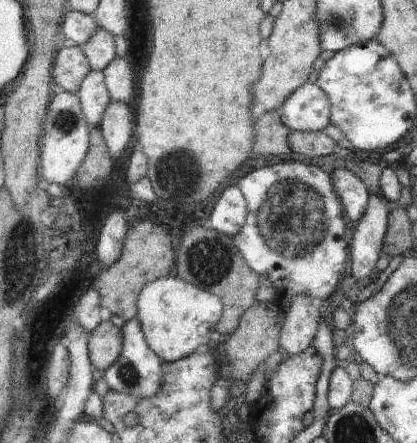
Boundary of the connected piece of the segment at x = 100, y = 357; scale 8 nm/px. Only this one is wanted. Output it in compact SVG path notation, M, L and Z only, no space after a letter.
M109 320L102 321L88 339L91 361L97 374L113 365L122 350L122 331Z

